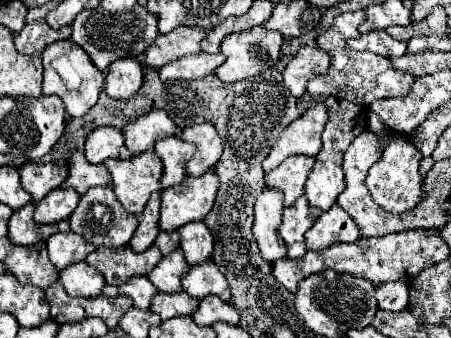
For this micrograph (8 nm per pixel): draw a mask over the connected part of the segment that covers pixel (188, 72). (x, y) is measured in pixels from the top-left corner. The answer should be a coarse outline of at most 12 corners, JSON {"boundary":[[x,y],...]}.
{"boundary":[[223,54],[183,56],[159,70],[165,80],[213,74]]}

